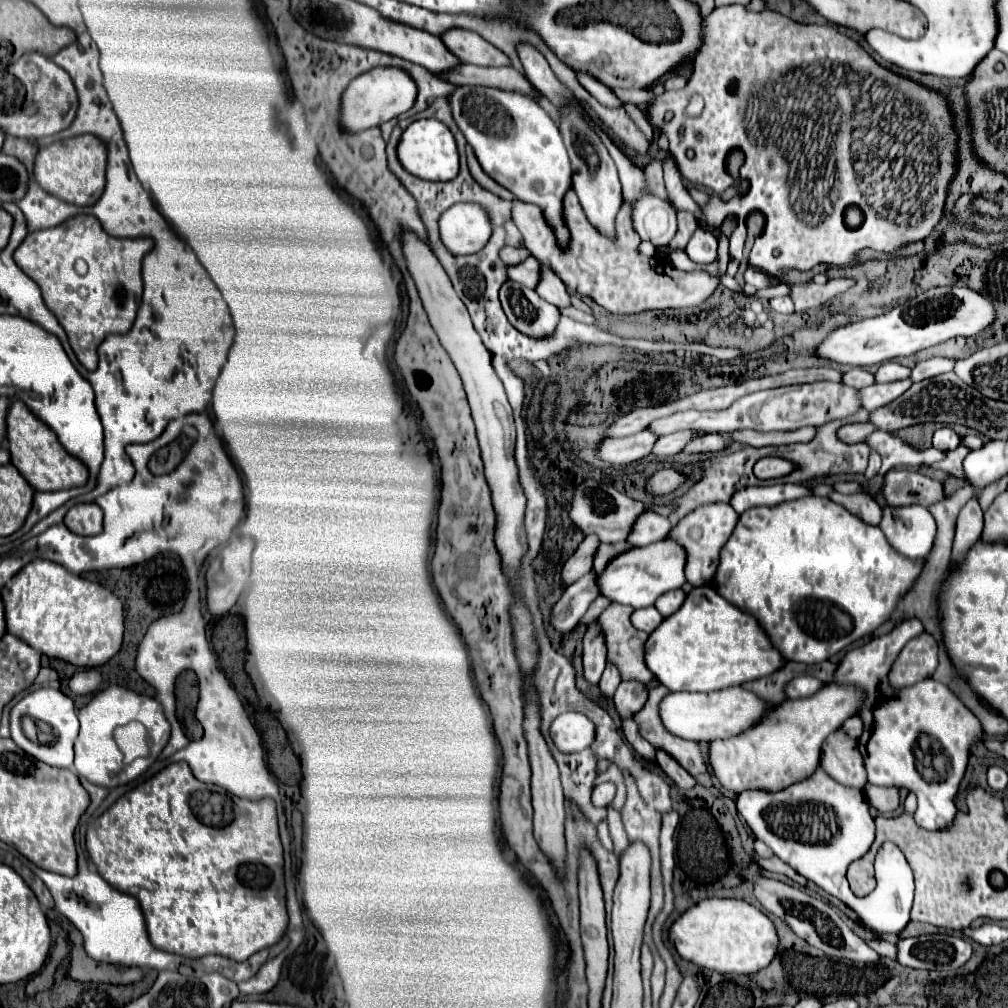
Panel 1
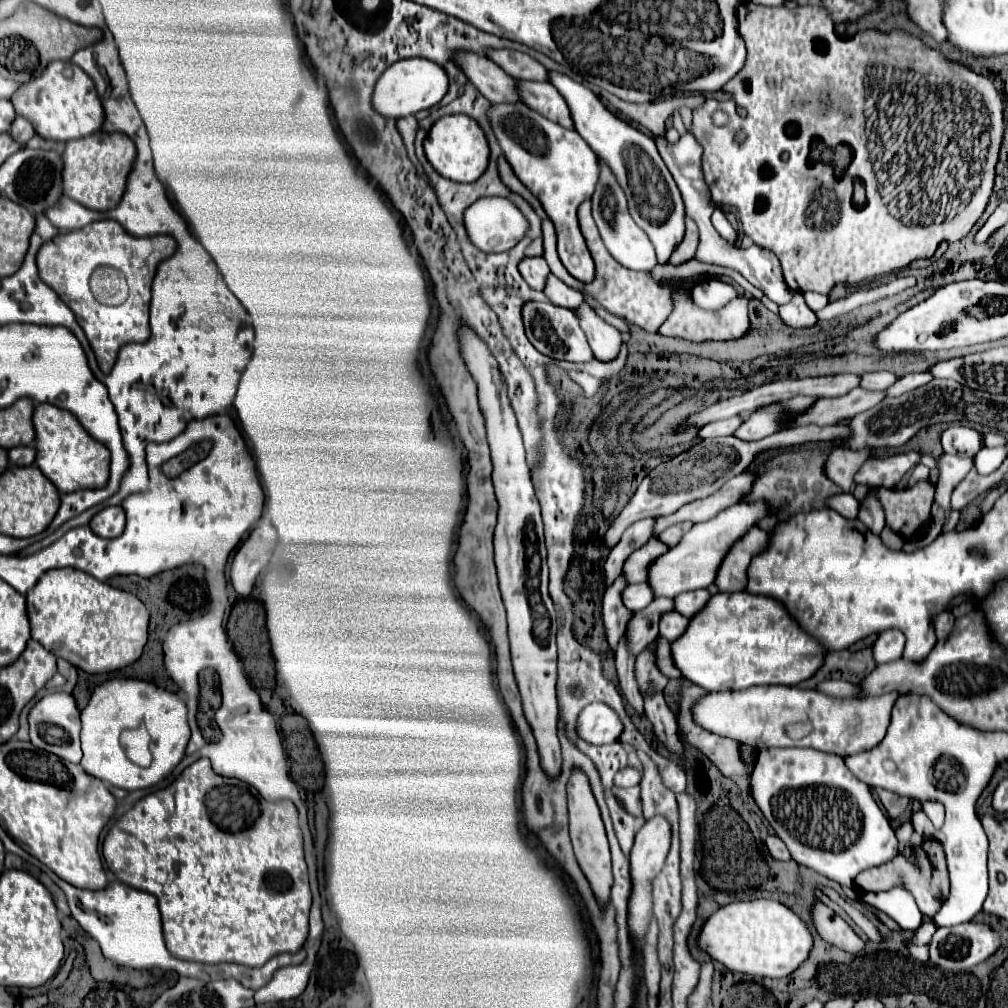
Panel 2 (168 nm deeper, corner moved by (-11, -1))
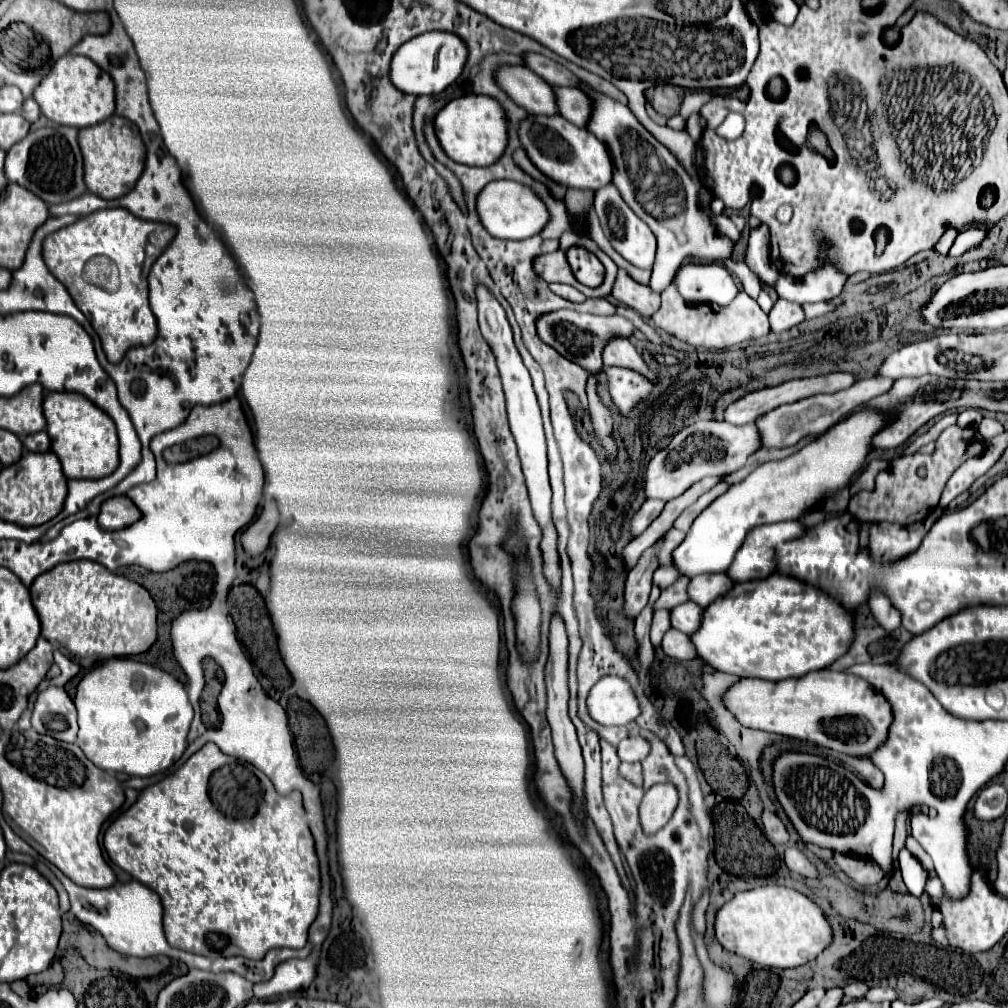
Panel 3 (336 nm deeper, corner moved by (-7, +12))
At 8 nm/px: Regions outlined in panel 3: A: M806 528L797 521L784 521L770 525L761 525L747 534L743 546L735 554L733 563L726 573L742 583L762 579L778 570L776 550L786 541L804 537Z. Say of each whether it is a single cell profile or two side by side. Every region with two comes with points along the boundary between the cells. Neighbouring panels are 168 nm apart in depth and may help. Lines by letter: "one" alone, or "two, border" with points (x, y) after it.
A: one

